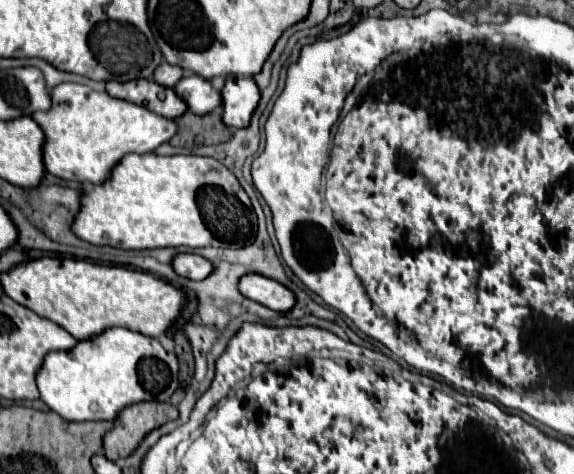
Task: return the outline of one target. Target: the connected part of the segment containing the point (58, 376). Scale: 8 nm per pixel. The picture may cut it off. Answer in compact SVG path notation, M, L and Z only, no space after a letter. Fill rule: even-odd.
M112 327L104 333L80 341L70 351L52 351L38 371L38 389L42 401L62 415L66 421L114 421L122 409L138 401L154 401L154 371L156 371L156 401L168 401L178 389L178 359L172 351L166 351L158 339L144 337L142 333Z

